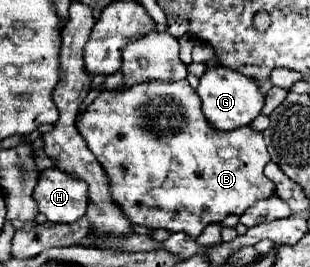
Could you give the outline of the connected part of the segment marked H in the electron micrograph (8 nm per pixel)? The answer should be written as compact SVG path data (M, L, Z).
M57 167L45 169L35 189L35 201L39 213L51 223L75 223L87 209L87 185Z

